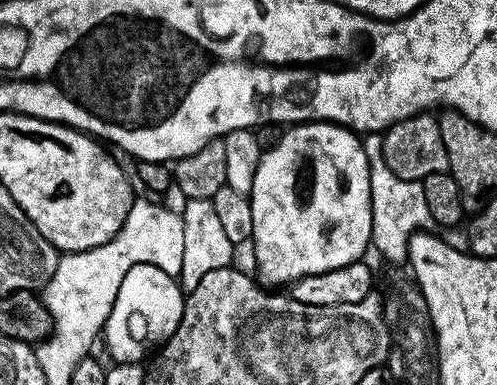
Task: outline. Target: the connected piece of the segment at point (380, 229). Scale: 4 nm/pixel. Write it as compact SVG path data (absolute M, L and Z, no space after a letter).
M371 132L362 139L365 156L369 164L369 188L371 189L371 211L373 228L371 229L371 246L383 258L391 262L407 262L407 245L409 240L432 225L429 207L425 204L425 192L422 181L410 182L399 178L389 164L385 164L383 155L383 134Z

